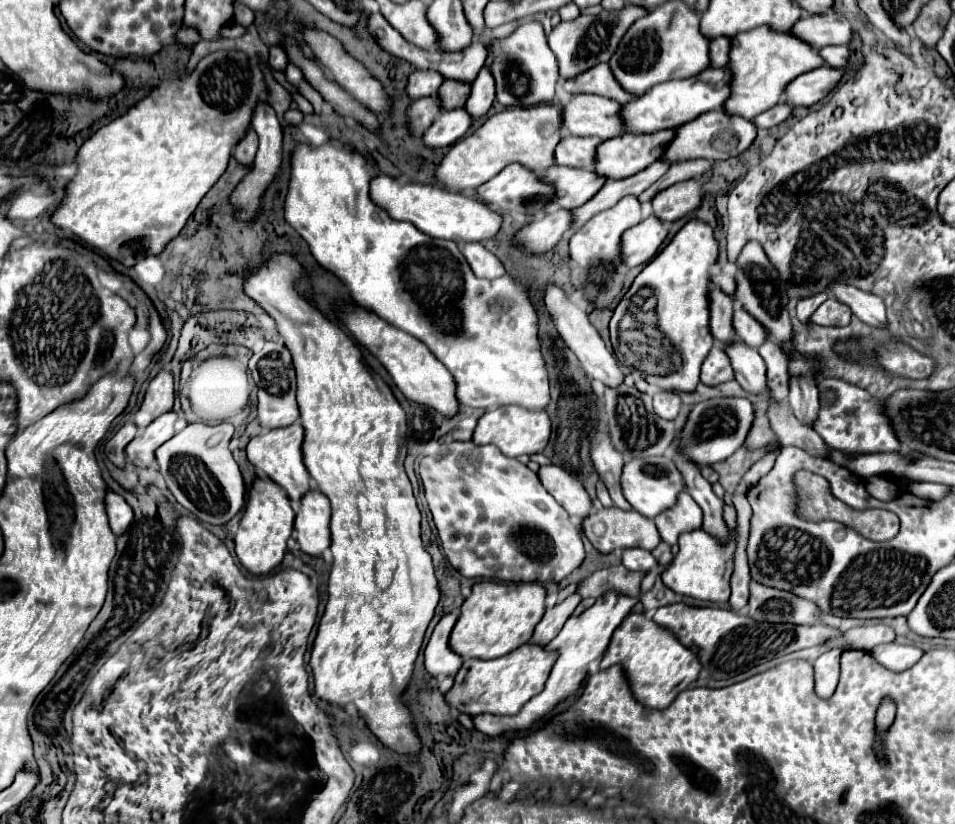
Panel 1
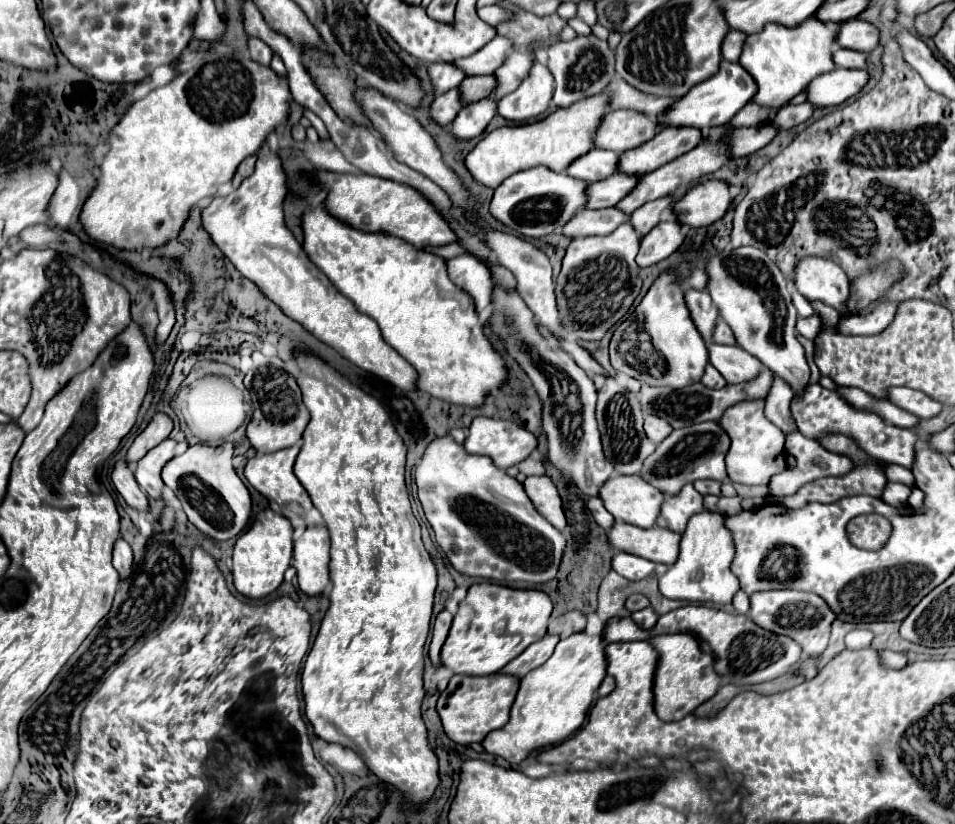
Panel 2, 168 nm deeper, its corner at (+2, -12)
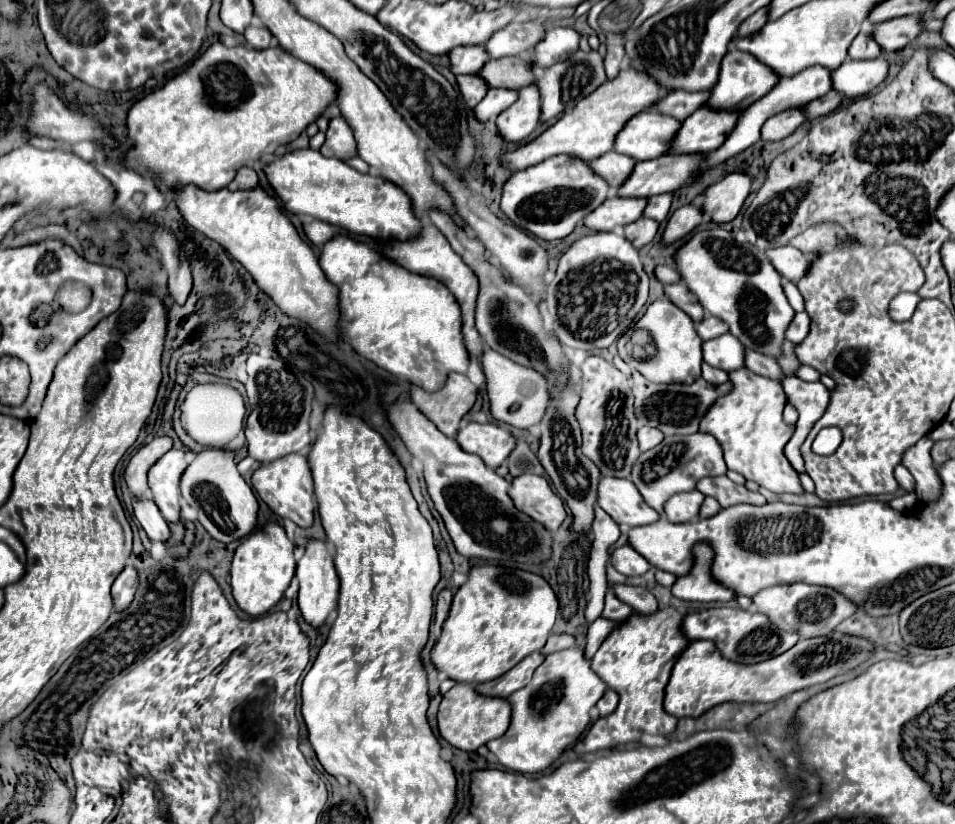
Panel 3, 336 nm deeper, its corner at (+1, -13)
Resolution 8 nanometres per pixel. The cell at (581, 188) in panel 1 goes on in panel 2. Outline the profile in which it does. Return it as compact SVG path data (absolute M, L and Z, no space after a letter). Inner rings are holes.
M621 171L613 173L611 177L591 183L587 187L587 205L589 209L603 209L603 207L615 207L625 195L629 195L629 191L633 191L633 187L637 187L637 183L641 181L639 175L621 175Z

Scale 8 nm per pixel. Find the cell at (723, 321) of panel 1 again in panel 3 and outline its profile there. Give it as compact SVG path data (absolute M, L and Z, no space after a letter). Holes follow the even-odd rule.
M684 282L664 286L664 292L666 292L666 296L668 296L680 310L684 310L694 322L702 322L702 320L704 320L704 308L702 308L702 304L698 304L698 298L686 288Z

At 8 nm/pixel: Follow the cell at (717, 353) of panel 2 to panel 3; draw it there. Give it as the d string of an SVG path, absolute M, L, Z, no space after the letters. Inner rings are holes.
M730 332L726 336L706 340L702 350L704 350L704 362L708 362L714 368L720 368L728 374L746 366L744 364L746 348L742 344L738 344L738 340L734 340L734 336L730 336Z

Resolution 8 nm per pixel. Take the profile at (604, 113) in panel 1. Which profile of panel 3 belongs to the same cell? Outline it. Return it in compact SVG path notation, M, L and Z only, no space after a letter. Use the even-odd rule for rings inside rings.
M654 110L638 112L626 122L622 132L616 134L614 150L618 154L632 156L638 162L658 158L666 152L678 128L680 122L670 116L658 114Z

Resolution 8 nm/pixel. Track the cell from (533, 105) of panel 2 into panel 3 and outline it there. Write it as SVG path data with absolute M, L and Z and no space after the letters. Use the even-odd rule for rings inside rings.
M532 82L530 86L518 90L518 100L496 118L496 126L508 142L522 142L536 130L538 120L540 90L538 84Z

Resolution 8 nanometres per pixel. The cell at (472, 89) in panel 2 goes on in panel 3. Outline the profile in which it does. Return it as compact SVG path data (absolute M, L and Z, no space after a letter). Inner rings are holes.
M520 56L490 60L480 68L478 76L488 84L488 88L518 90L518 88L534 82L534 72L532 72L530 64Z

